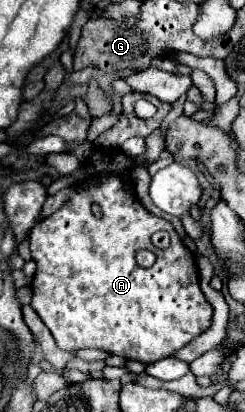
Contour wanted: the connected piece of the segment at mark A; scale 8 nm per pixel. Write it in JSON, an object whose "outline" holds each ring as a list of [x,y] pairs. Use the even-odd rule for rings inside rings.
{"outline":[[[95,146],[91,156],[83,164],[85,178],[81,186],[77,186],[77,192],[73,192],[55,214],[41,220],[29,232],[31,254],[37,264],[37,272],[31,284],[31,306],[39,314],[43,324],[51,330],[61,350],[77,352],[81,348],[99,348],[127,360],[139,360],[143,364],[173,356],[195,336],[203,334],[211,326],[213,318],[213,306],[205,300],[199,288],[195,256],[177,236],[171,222],[153,216],[133,194],[129,174],[133,170],[133,160],[123,150]],[[93,204],[101,208],[101,218],[93,216]],[[157,230],[169,232],[171,246],[167,250],[155,248],[151,244],[151,234]],[[137,250],[155,252],[155,264],[151,268],[137,266]]]}

